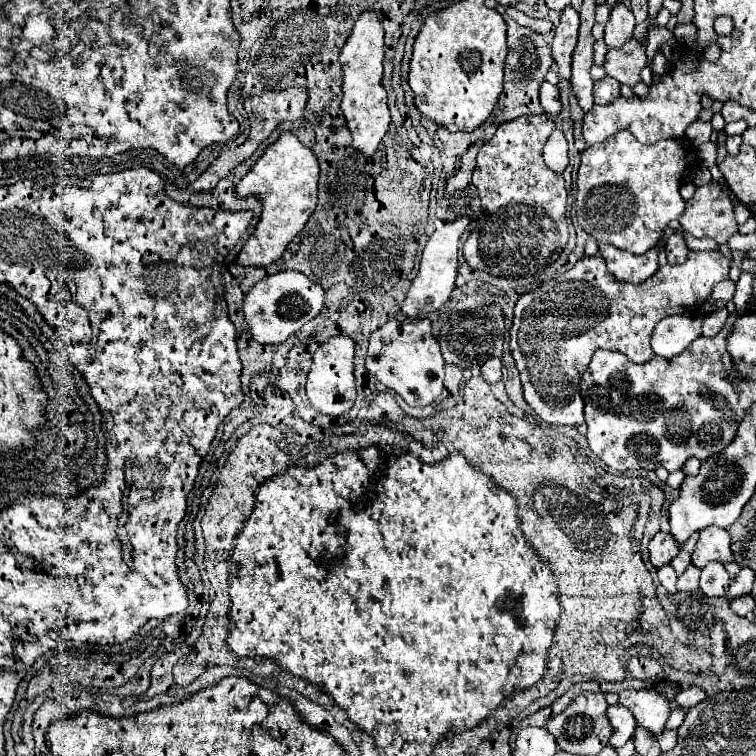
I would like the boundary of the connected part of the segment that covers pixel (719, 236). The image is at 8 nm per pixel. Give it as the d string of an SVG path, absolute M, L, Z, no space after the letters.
M716 182L696 188L694 196L686 200L686 210L678 222L696 238L714 238L718 244L728 242L736 234L736 218L732 202L722 194Z

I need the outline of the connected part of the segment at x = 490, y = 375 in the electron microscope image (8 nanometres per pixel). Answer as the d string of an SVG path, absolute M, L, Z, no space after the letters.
M496 358L484 362L482 368L480 368L480 376L482 376L486 382L490 382L490 384L498 382L498 380L502 378L502 362L496 360Z

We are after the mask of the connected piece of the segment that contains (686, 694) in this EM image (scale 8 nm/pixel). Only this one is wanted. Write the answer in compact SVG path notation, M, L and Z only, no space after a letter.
M688 686L686 690L678 692L678 696L674 698L676 706L682 708L682 710L690 710L692 706L696 706L700 700L706 698L706 692L702 688L696 688L696 686Z

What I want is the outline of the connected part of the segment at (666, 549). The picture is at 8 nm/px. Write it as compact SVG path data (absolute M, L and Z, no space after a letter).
M658 532L658 534L654 534L648 550L650 550L652 566L662 568L664 564L668 564L676 556L680 546L676 544L676 540L672 540L670 532Z

